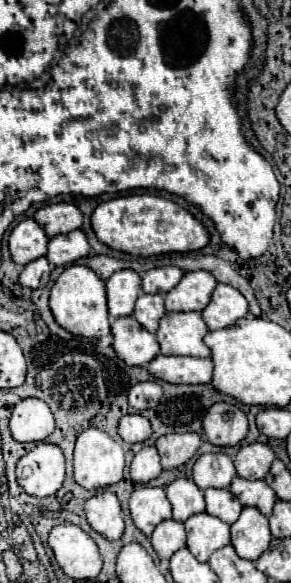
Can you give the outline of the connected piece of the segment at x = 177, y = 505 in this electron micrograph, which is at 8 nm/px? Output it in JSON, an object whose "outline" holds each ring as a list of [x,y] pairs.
{"outline":[[[180,477],[172,481],[166,487],[166,493],[172,503],[172,519],[176,521],[186,521],[190,515],[202,513],[206,509],[204,493],[192,479]]]}

